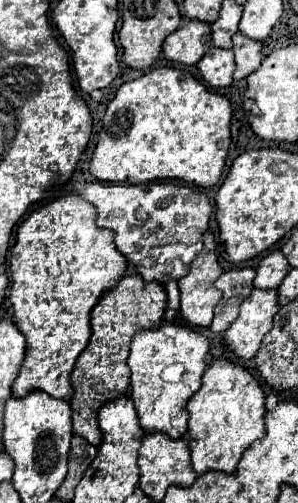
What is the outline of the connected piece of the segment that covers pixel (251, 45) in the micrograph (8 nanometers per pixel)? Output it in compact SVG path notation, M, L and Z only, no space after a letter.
M240 32L232 36L234 42L234 54L236 54L236 70L234 70L234 80L242 80L248 74L252 74L260 62L262 62L262 44L254 42L250 38L244 38Z

